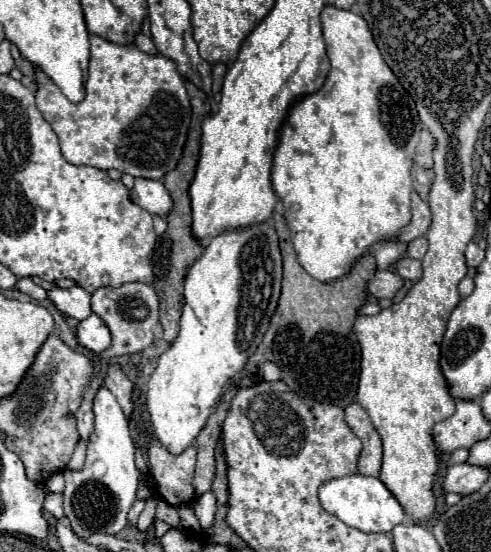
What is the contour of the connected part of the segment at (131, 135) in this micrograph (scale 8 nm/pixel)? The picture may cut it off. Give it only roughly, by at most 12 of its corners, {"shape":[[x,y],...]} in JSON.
{"shape":[[90,37],[86,99],[36,69],[72,165],[164,179],[192,117],[162,55]]}

